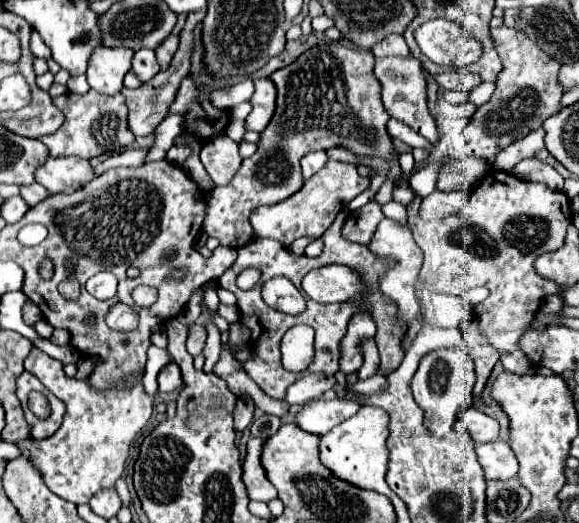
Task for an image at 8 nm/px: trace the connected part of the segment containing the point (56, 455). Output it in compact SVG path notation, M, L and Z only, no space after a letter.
M33 349L31 357L27 357L25 361L25 369L35 375L37 379L51 392L55 397L59 397L65 403L65 417L63 417L63 425L57 429L55 435L43 439L43 441L19 441L17 445L23 449L23 455L29 455L35 463L35 467L43 473L43 479L47 481L47 485L51 489L55 489L55 493L75 505L83 505L89 503L91 495L101 491L101 489L109 489L115 485L115 481L123 475L125 471L125 461L129 457L129 447L131 441L137 437L137 433L149 423L151 413L153 413L153 399L149 395L145 395L143 385L137 383L133 389L129 391L97 391L91 389L87 379L77 381L65 375L63 364L53 357L49 357L47 353L43 353L41 349Z

